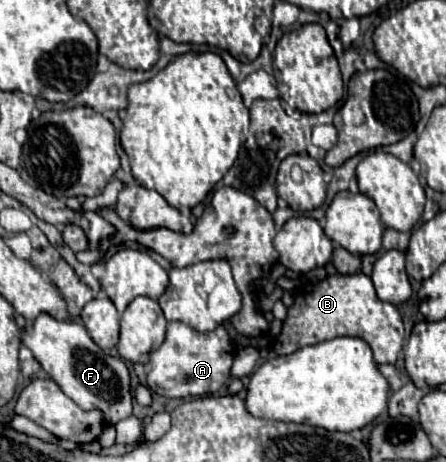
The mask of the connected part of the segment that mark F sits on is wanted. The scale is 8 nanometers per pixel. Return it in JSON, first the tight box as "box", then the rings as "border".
{"box":[22,314,132,424],"border":[[[40,314],[30,328],[22,330],[22,344],[34,352],[48,376],[82,410],[100,410],[108,424],[116,424],[132,414],[130,372],[126,364],[120,358],[104,354],[104,350],[88,336],[84,326]]]}

